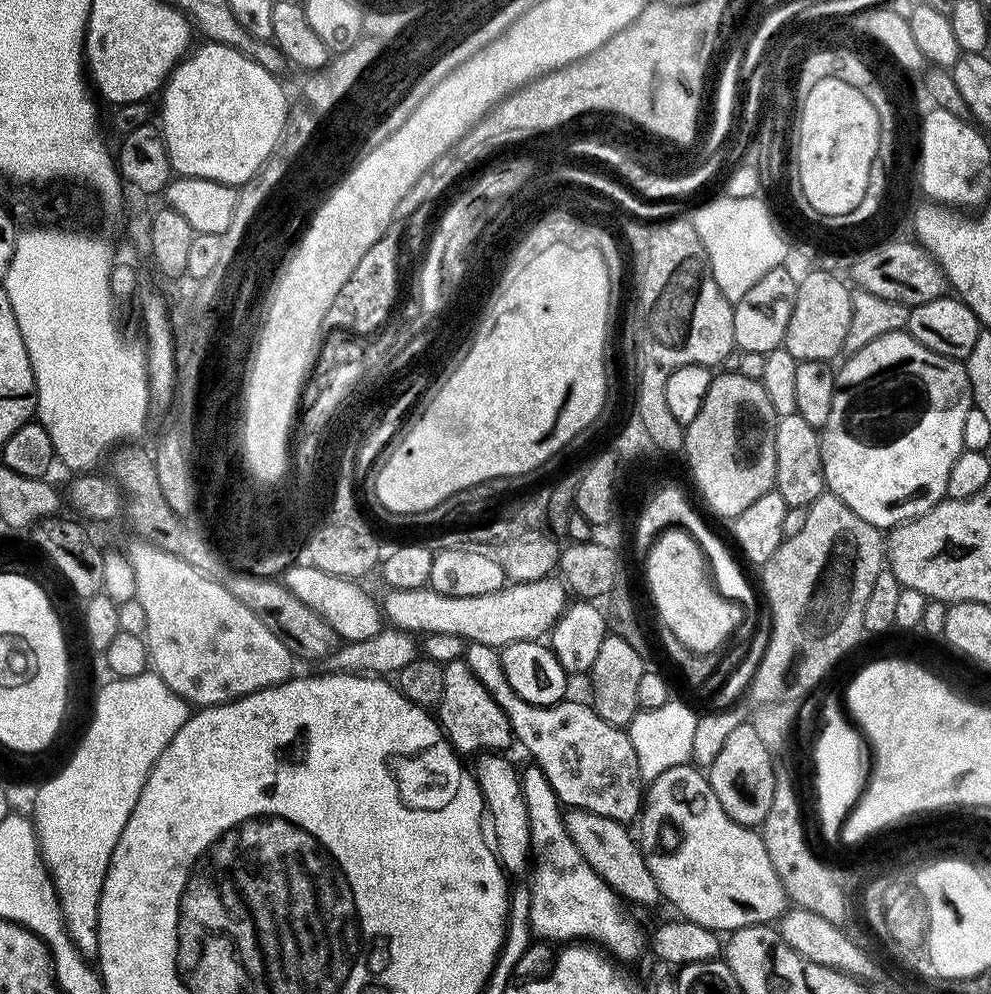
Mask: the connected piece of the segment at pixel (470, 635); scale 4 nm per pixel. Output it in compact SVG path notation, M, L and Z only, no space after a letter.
M543 576L541 580L534 582L505 583L503 588L494 590L490 594L474 594L473 596L447 596L436 592L431 586L418 590L398 590L388 588L382 598L382 611L387 623L393 628L400 628L403 632L413 634L450 634L462 638L468 644L481 644L482 646L494 646L505 648L507 644L522 642L523 640L540 640L551 633L552 628L564 613L570 596L563 583L552 576Z

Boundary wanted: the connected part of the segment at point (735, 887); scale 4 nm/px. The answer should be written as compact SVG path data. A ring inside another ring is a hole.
M687 763L666 770L666 774L658 774L644 793L642 844L645 849L656 851L648 849L644 857L650 866L650 874L654 874L658 882L660 895L680 911L677 913L683 919L706 926L717 934L731 934L755 924L771 925L786 911L786 893L774 870L774 862L770 862L770 854L766 854L763 835L757 829L734 822L734 818L722 810L722 802L718 802L718 794L714 794L707 775L692 767Z

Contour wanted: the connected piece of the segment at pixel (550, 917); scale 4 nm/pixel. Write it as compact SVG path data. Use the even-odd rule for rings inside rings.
M535 762L529 763L529 768L520 772L520 785L530 818L530 856L534 861L530 872L530 876L533 876L530 883L530 926L533 937L564 940L560 942L591 942L607 950L617 961L638 959L640 951L646 948L646 932L640 929L639 922L632 917L633 909L624 897L592 869L590 862L582 858L582 850L574 846L564 828L561 802L554 794L546 774L542 774Z

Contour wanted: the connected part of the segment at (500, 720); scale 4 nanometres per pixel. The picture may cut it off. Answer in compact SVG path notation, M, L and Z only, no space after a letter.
M462 658L444 665L438 719L441 731L461 757L500 752L508 750L504 748L513 747L512 727L506 714L502 714L502 706L494 702L490 690L486 690L486 686L482 686L482 682L474 678L474 670L470 670L470 666Z

